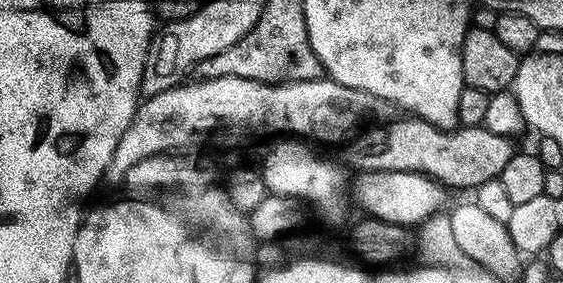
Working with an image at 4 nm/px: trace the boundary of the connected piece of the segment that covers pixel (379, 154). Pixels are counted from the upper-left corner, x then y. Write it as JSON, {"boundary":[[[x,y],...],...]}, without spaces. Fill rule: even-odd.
{"boundary":[[[394,117],[380,125],[362,130],[348,144],[350,168],[362,171],[406,171],[426,175],[444,184],[447,189],[458,187],[465,191],[476,189],[484,182],[500,179],[507,161],[515,153],[514,140],[507,135],[491,132],[484,125],[462,127],[444,131],[442,127],[431,125],[425,119],[416,117]]]}

